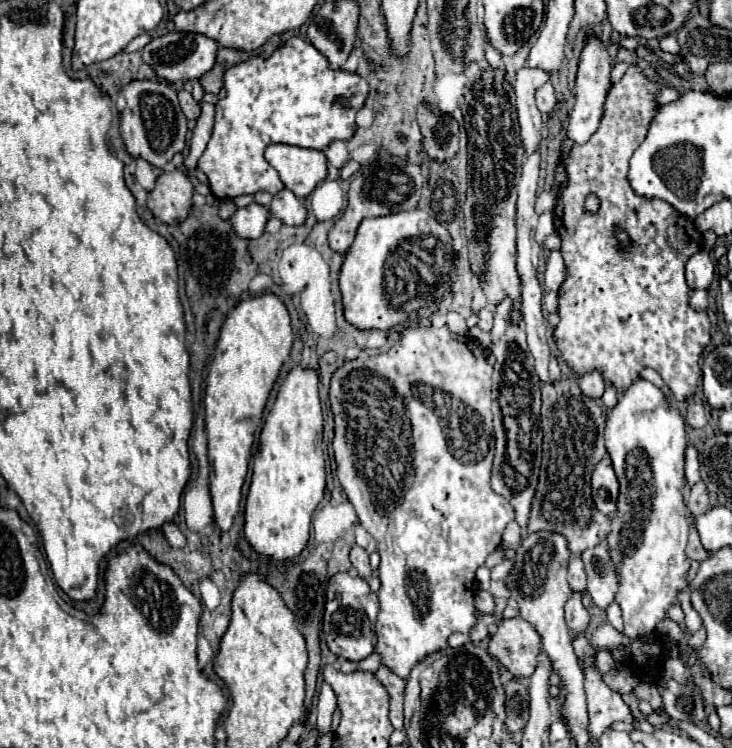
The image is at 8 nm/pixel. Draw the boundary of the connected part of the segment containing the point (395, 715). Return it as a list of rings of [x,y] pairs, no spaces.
[[[381,666],[375,672],[375,678],[379,682],[383,682],[383,686],[389,692],[389,722],[395,730],[403,730],[403,690],[405,690],[405,682],[395,676],[391,670],[387,670],[385,666]]]

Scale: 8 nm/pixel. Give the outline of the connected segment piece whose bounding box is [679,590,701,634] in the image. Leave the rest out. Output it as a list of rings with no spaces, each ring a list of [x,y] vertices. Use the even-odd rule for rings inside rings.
[[[689,590],[681,592],[681,594],[679,594],[679,600],[681,600],[681,608],[683,608],[683,612],[685,612],[685,626],[687,626],[687,630],[689,630],[691,634],[695,634],[695,632],[701,628],[701,618],[699,618],[699,614],[695,614],[695,610],[693,610],[693,606],[691,606]]]

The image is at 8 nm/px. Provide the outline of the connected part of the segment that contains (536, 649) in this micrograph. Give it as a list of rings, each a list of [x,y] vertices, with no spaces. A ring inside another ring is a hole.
[[[517,616],[501,620],[487,650],[501,668],[509,670],[515,678],[523,678],[535,672],[537,656],[541,652],[541,638],[527,620]]]

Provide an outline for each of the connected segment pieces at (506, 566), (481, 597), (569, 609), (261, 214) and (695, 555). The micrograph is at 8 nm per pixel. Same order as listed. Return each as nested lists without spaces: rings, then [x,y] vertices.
[[[505,559],[503,562],[491,570],[491,579],[499,580],[505,578],[513,568],[513,561]]]
[[[479,590],[475,594],[475,610],[481,612],[481,614],[493,614],[495,610],[495,602],[493,602],[493,596],[485,590]]]
[[[571,592],[571,596],[569,596],[569,600],[565,604],[565,620],[567,620],[567,626],[571,630],[571,636],[577,636],[579,632],[587,630],[589,612],[583,608],[579,592]]]
[[[253,202],[245,208],[237,208],[235,214],[229,218],[229,222],[231,226],[235,226],[235,234],[239,234],[239,238],[257,240],[265,232],[267,218],[269,218],[267,208]]]
[[[691,528],[691,534],[689,534],[689,542],[687,542],[687,556],[691,558],[691,560],[699,560],[699,562],[703,562],[709,554],[707,554],[707,550],[703,548],[703,544],[701,544],[701,540],[699,540],[699,534],[697,534],[697,530],[695,528]]]

